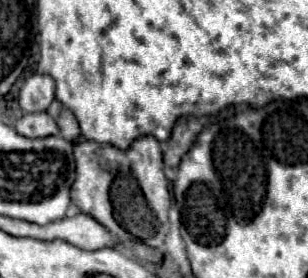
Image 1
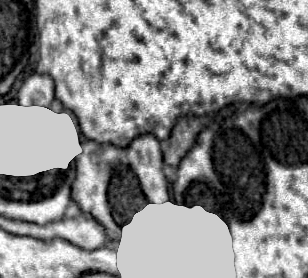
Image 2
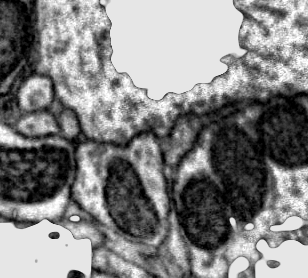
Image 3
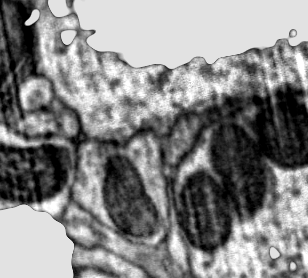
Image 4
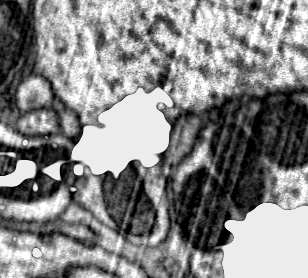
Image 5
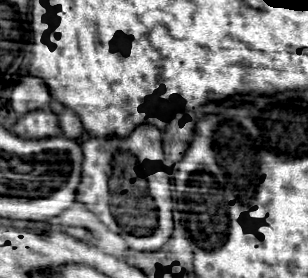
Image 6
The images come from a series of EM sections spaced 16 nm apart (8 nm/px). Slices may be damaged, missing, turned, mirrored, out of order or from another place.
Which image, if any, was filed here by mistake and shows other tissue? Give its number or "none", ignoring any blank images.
none

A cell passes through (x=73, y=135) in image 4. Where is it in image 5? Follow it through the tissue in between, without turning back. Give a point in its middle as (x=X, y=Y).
(x=70, y=125)

